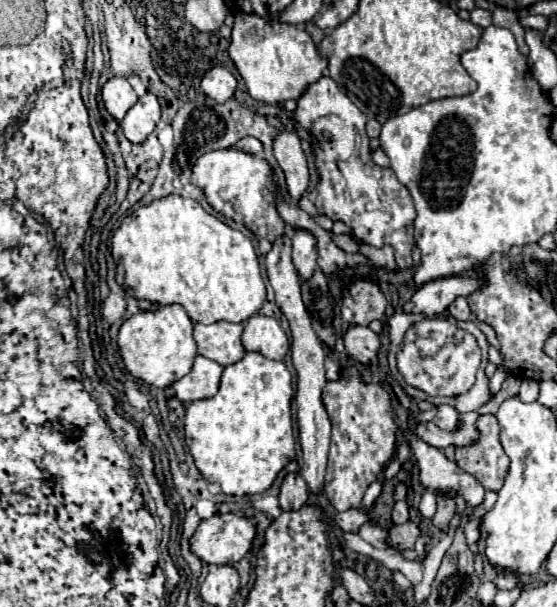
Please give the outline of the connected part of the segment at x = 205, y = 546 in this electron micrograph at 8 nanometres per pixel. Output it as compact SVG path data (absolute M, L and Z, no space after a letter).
M216 513L202 521L190 539L192 553L214 565L232 565L240 561L252 547L256 525L236 513Z

